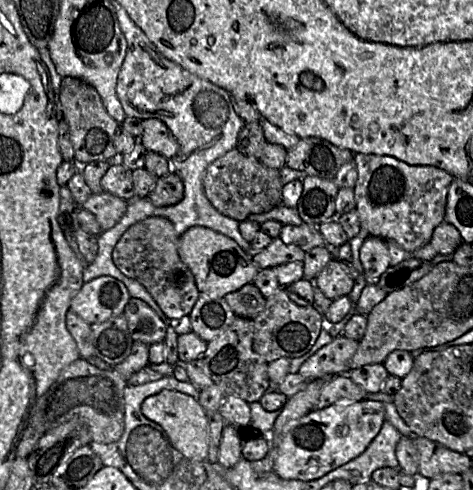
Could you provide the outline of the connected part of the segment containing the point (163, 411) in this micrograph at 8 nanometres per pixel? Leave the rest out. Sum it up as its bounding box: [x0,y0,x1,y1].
[141,390,208,461]

